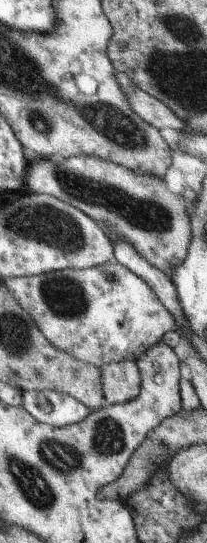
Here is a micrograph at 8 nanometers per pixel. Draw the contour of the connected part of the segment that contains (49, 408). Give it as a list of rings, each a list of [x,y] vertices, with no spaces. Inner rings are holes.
[[[26,390],[22,405],[37,420],[54,427],[78,423],[92,412],[74,396],[52,390]]]

